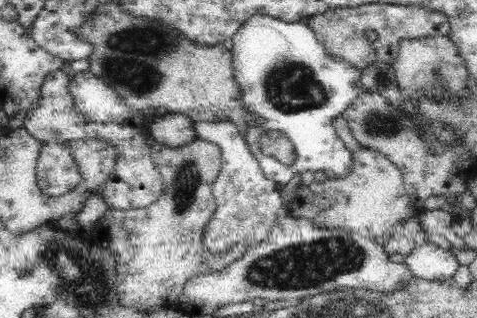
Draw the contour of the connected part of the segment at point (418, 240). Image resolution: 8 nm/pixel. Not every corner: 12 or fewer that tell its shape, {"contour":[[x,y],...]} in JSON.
{"contour":[[419,209],[398,223],[384,241],[391,255],[409,255],[427,245],[427,232]]}

